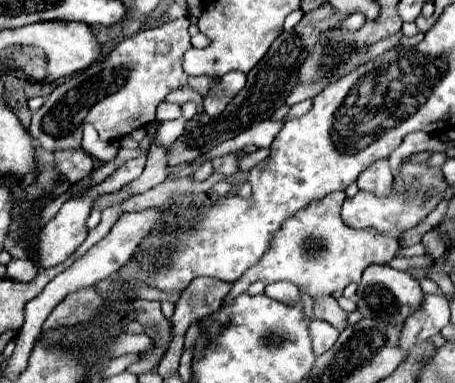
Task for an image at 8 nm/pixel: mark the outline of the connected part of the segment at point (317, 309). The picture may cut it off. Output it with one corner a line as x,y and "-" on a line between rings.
322,295
314,299
314,319
324,319
340,331
348,325
346,313
340,309
340,305
332,295

